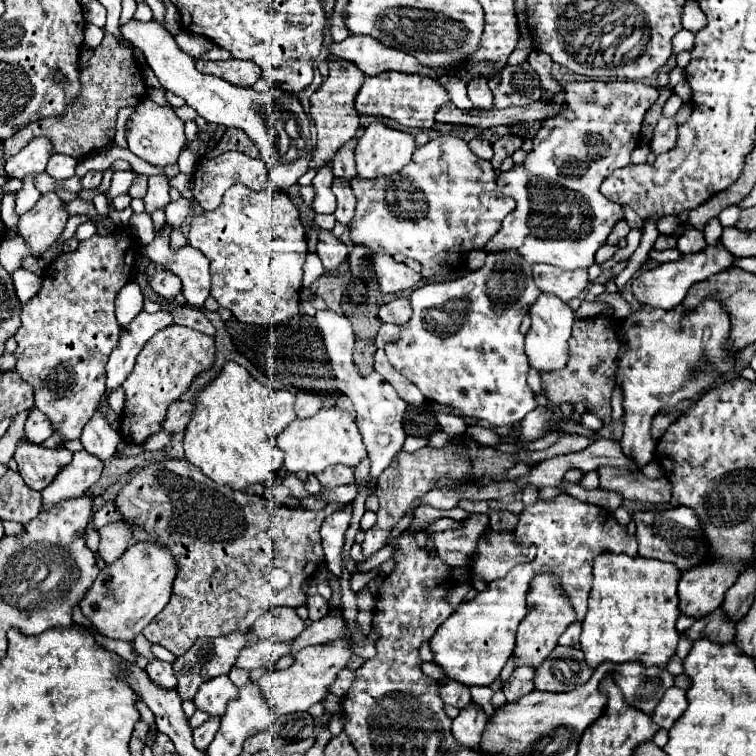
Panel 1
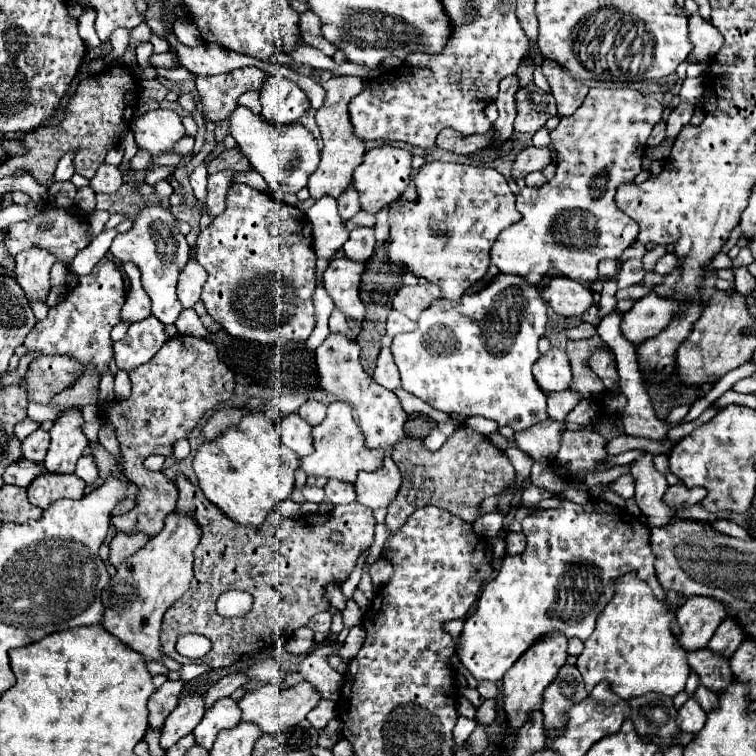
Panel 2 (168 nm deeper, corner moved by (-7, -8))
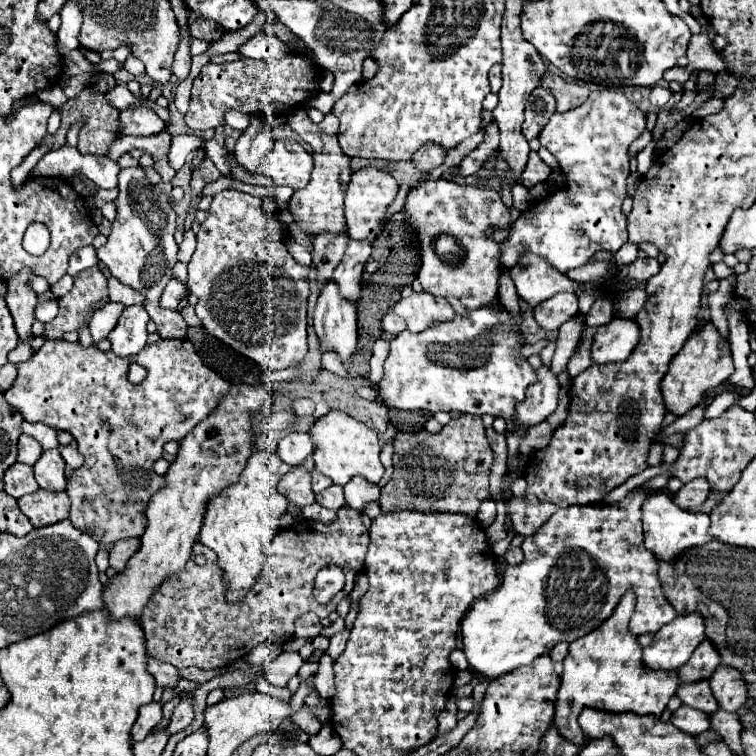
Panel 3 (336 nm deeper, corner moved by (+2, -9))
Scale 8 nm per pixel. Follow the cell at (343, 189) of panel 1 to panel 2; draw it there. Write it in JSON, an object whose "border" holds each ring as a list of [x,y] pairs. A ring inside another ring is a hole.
{"border":[[[355,228],[343,246],[345,258],[365,264],[375,250],[375,232],[371,228]]]}

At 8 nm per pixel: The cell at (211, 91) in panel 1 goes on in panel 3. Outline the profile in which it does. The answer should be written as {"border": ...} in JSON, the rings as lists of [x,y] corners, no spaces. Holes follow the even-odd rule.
{"border":[[[276,139],[272,151],[264,155],[258,171],[272,179],[274,185],[302,189],[310,181],[312,159],[310,153],[298,141]]]}

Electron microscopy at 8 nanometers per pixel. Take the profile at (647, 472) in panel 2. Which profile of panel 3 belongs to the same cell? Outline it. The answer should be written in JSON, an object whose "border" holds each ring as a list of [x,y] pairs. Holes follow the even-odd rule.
{"border":[[[662,491],[648,493],[648,497],[642,503],[642,521],[644,521],[646,549],[654,551],[654,555],[664,561],[674,561],[682,551],[712,541],[712,535],[708,533],[710,515],[700,513],[700,511],[684,511],[684,509],[676,507],[672,503],[672,499]]]}

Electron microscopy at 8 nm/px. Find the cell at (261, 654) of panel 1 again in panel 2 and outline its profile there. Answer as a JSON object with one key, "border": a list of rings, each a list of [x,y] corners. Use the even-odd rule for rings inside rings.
{"border":[[[227,674],[221,680],[217,680],[211,686],[211,690],[207,690],[207,694],[205,694],[205,710],[209,710],[217,700],[231,696],[245,682],[249,682],[249,678],[243,676],[243,674]]]}

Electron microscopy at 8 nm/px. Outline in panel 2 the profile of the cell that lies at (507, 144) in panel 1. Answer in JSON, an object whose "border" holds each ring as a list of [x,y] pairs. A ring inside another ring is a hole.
{"border":[[[525,148],[521,150],[513,160],[513,176],[523,180],[529,172],[543,170],[551,162],[551,150],[549,148]]]}

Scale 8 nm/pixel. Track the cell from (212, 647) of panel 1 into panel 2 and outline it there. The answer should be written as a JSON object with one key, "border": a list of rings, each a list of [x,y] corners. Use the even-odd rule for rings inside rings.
{"border":[[[205,690],[181,696],[179,706],[173,710],[173,714],[167,718],[167,722],[161,728],[159,744],[163,750],[175,746],[183,736],[191,734],[193,728],[199,724],[199,720],[205,714],[203,694],[205,694]]]}

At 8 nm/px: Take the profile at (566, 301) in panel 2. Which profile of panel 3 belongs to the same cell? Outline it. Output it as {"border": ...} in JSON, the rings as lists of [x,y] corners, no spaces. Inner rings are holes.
{"border":[[[556,293],[534,307],[534,317],[538,325],[546,331],[558,329],[576,313],[578,313],[578,297],[574,293]]]}

